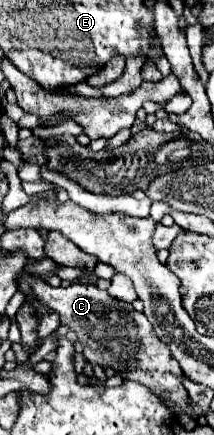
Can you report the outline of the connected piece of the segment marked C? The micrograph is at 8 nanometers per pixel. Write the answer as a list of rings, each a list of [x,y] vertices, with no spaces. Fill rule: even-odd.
[[[23,273],[17,279],[17,289],[25,297],[31,295],[33,307],[47,307],[59,313],[61,325],[77,333],[77,339],[83,345],[83,355],[91,365],[97,363],[101,367],[115,369],[123,379],[137,381],[149,387],[149,391],[153,391],[163,401],[175,403],[179,411],[193,409],[193,405],[189,403],[189,395],[183,387],[183,371],[179,363],[171,357],[169,347],[157,339],[147,317],[135,311],[131,303],[113,299],[107,291],[101,291],[95,285],[73,283],[69,287],[55,289],[41,277],[29,273]]]

